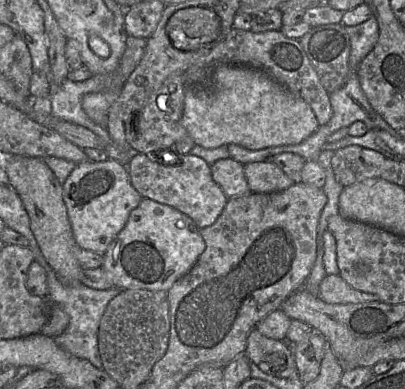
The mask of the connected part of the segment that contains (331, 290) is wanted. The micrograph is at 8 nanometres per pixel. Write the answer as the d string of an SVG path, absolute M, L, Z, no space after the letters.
M327 274L320 283L317 296L329 304L380 301L377 295L354 289L340 275L336 274Z

